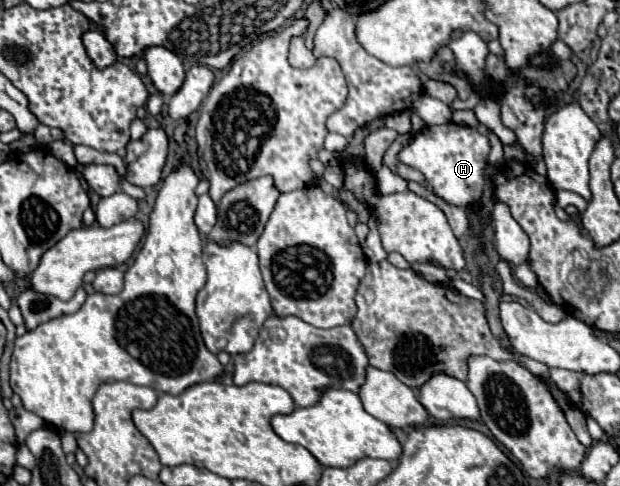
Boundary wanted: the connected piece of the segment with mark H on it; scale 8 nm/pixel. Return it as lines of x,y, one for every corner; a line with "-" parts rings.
447,122
443,126
425,126
407,144
407,166
419,170
425,176
431,190
447,204
469,208
479,202
487,184
485,166
489,150
489,138
479,134
475,128
459,126
453,122

